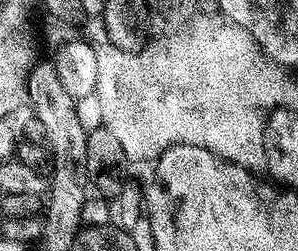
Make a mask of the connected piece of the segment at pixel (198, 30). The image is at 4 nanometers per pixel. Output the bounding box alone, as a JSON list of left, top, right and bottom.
[94,18,277,173]

